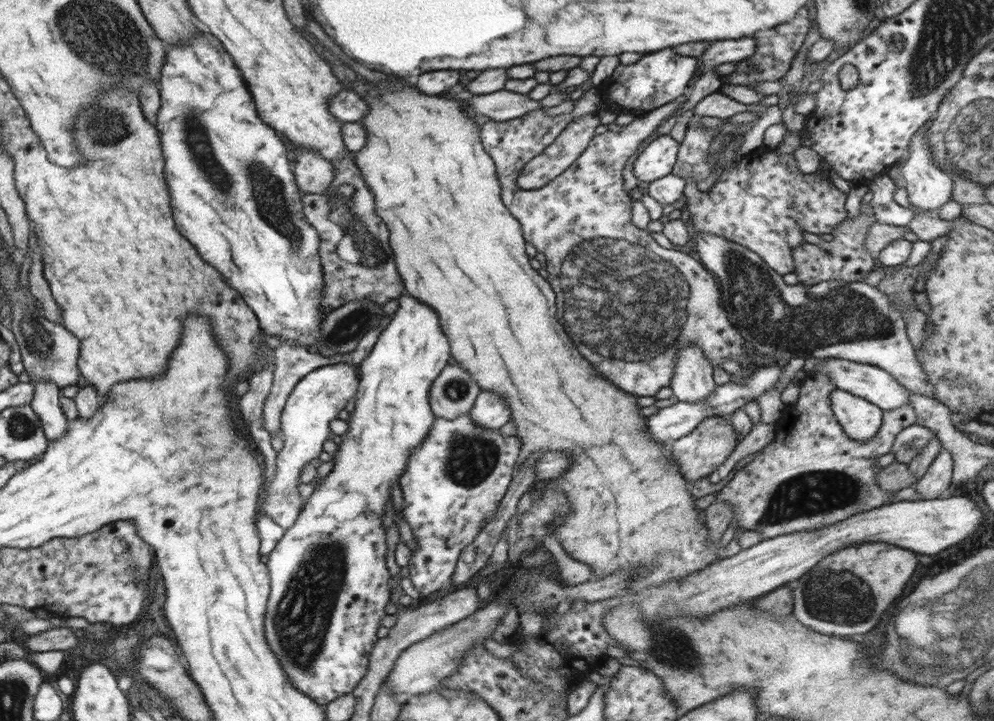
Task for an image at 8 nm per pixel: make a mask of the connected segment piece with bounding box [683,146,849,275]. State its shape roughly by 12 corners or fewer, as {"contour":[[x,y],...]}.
{"contour":[[763,146],[711,194],[685,180],[695,232],[795,272],[803,232],[831,234],[847,194]]}

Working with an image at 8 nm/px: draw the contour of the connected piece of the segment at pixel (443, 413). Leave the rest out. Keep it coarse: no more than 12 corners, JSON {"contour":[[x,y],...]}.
{"contour":[[448,364],[429,390],[436,417],[471,411],[480,391],[468,371]]}

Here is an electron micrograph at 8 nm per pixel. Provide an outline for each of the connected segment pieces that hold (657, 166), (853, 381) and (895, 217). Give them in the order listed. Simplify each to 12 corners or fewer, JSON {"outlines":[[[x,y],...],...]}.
{"outlines":[[[660,135],[632,166],[638,182],[672,172],[679,144]],[[841,358],[815,366],[882,410],[910,404],[908,390],[876,366]],[[877,175],[869,188],[876,223],[906,227],[914,210],[894,201],[895,183]]]}

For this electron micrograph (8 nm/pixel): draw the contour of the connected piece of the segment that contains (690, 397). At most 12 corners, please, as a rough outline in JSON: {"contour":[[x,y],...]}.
{"contour":[[698,345],[676,356],[669,387],[679,401],[701,401],[717,387]]}

